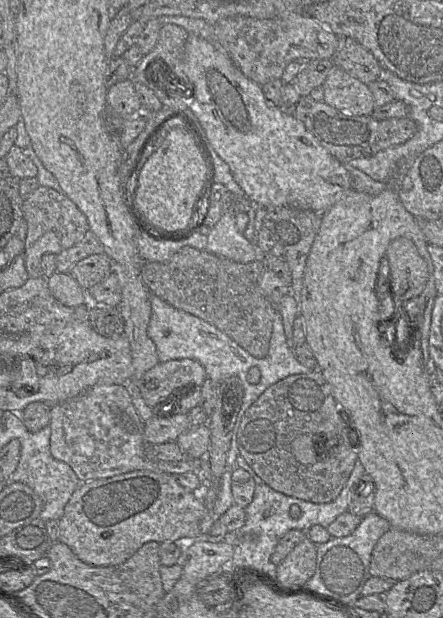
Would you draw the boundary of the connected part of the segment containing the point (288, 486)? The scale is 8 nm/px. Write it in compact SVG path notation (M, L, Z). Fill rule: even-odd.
M319 370L289 375L268 387L245 411L237 431L239 454L264 483L287 496L317 504L335 500L346 484L358 459L358 445L353 445L353 441L348 420L340 411L340 406L332 395L328 382ZM300 434L312 435L315 454L320 458L315 464L302 464L293 455L291 443Z

